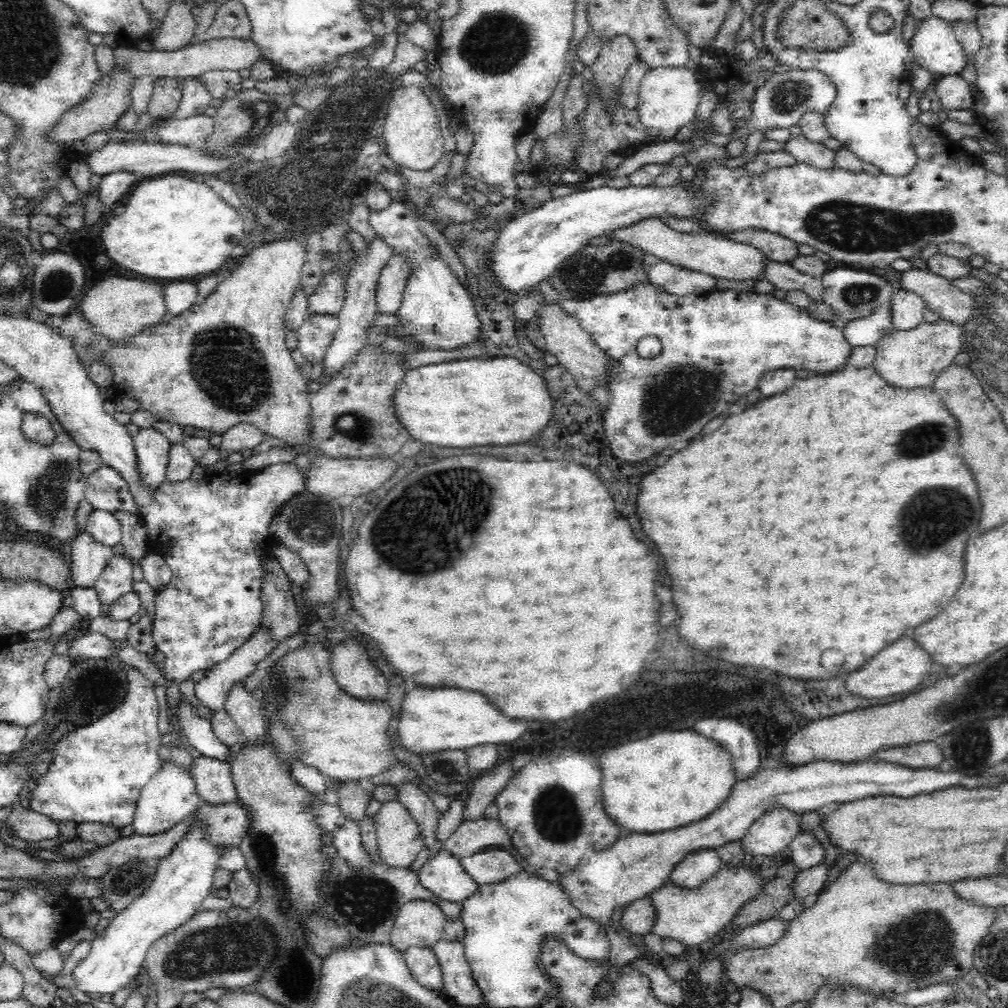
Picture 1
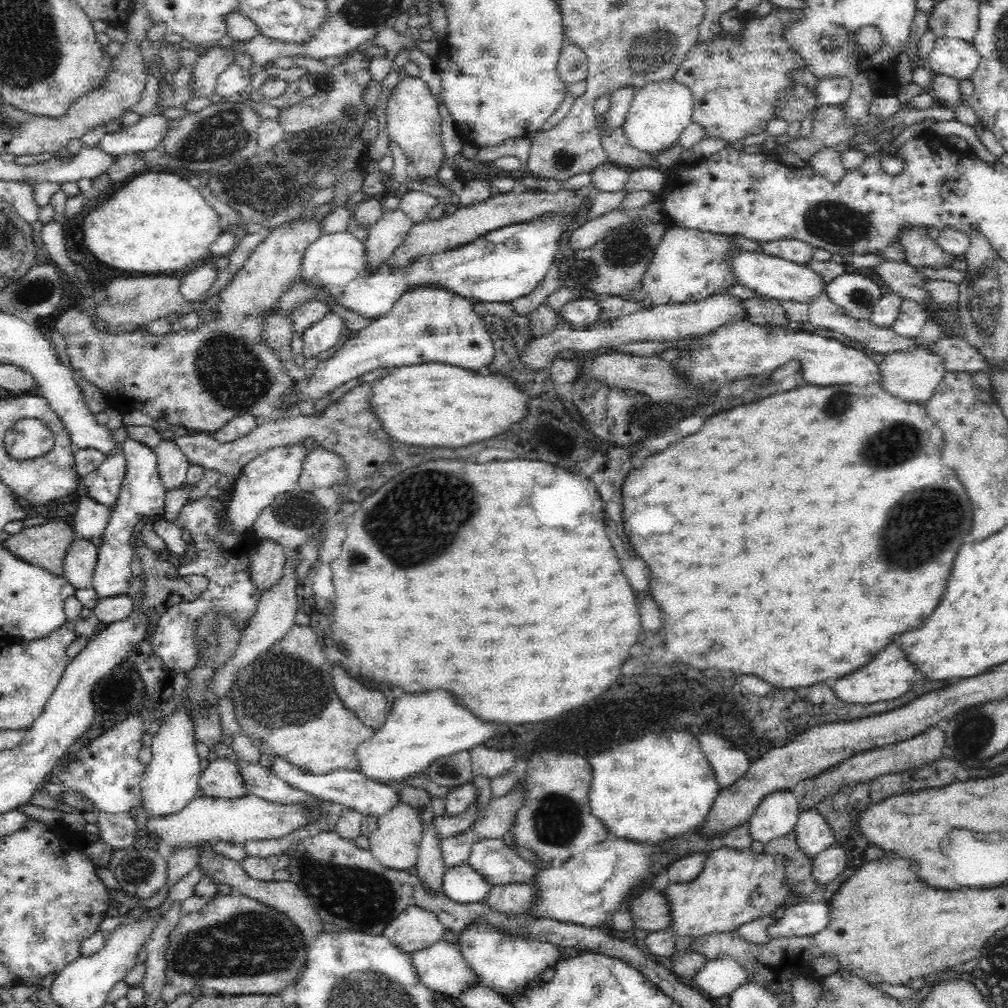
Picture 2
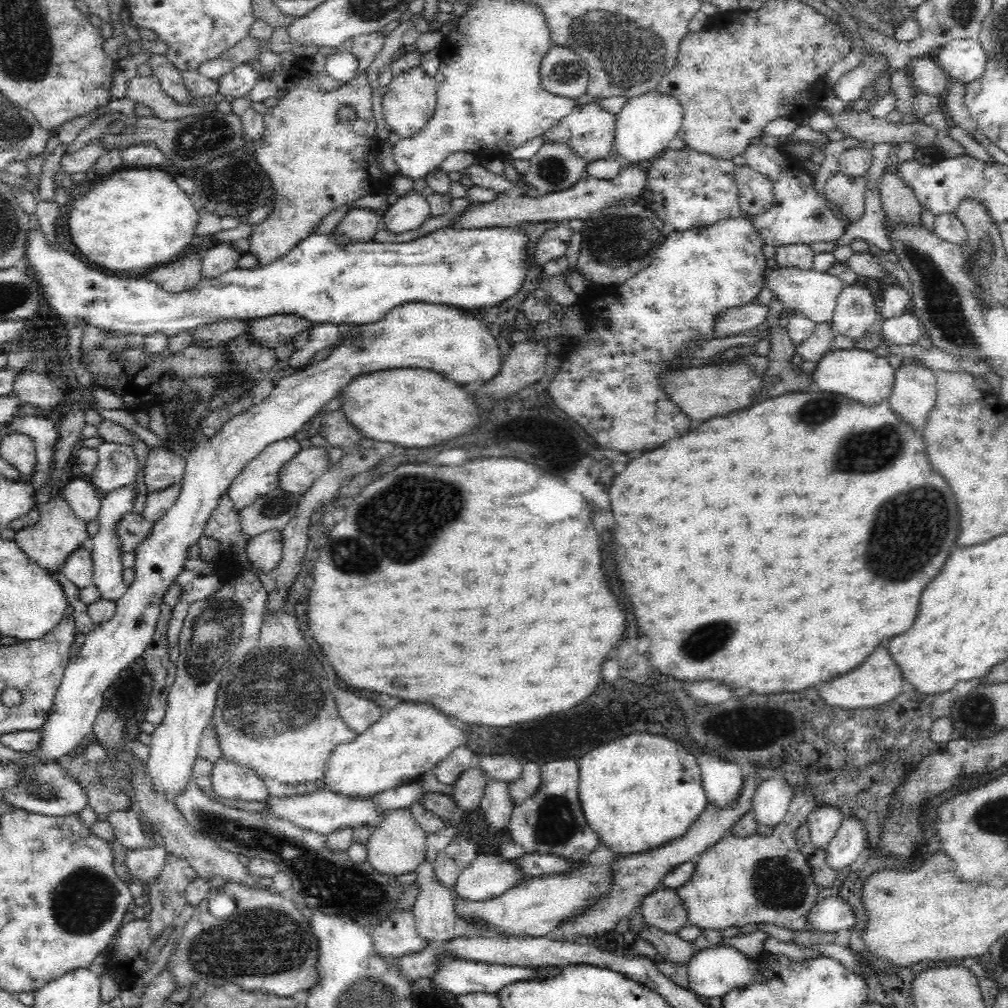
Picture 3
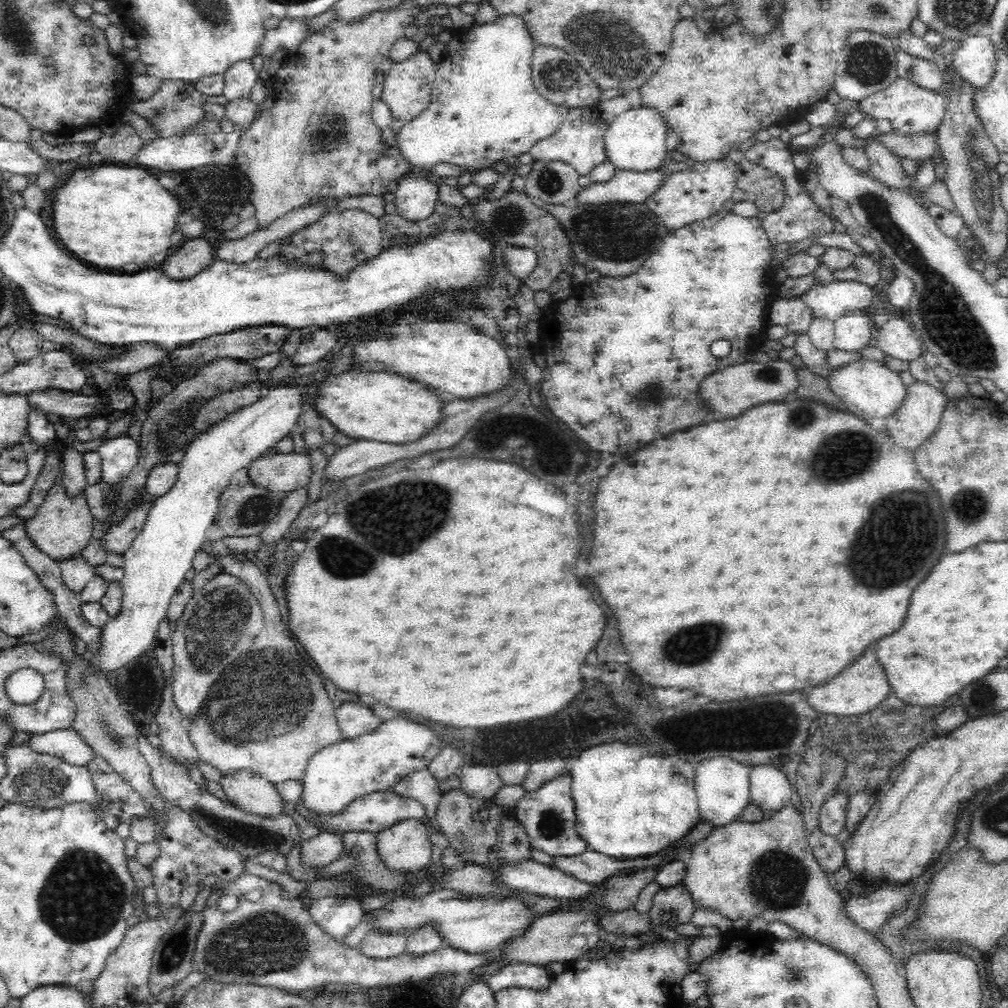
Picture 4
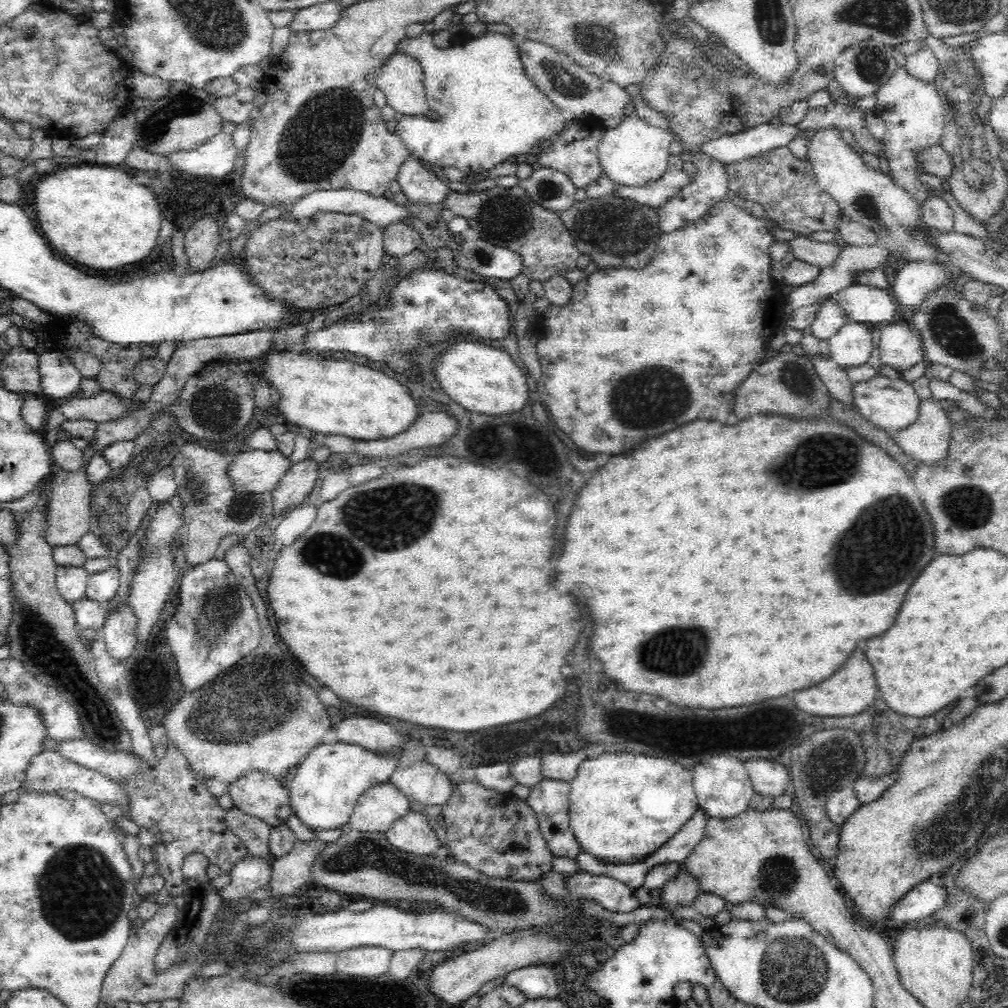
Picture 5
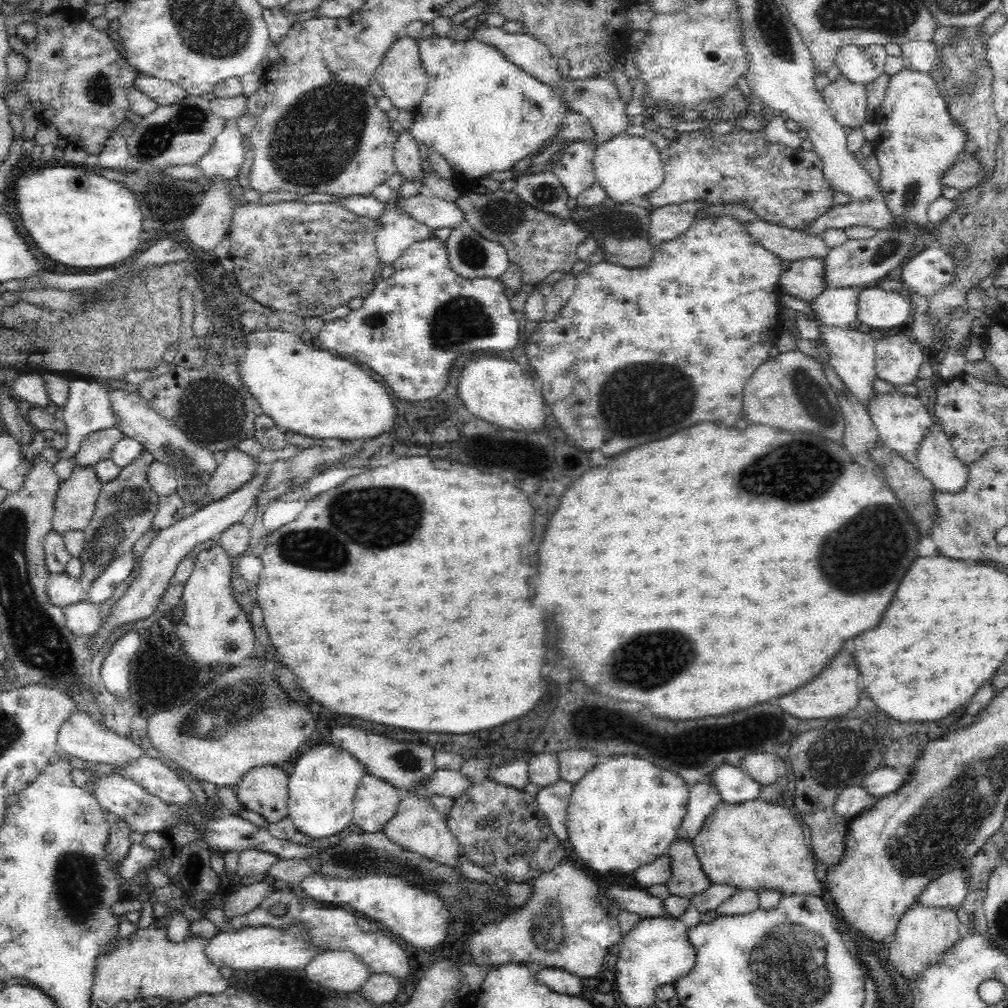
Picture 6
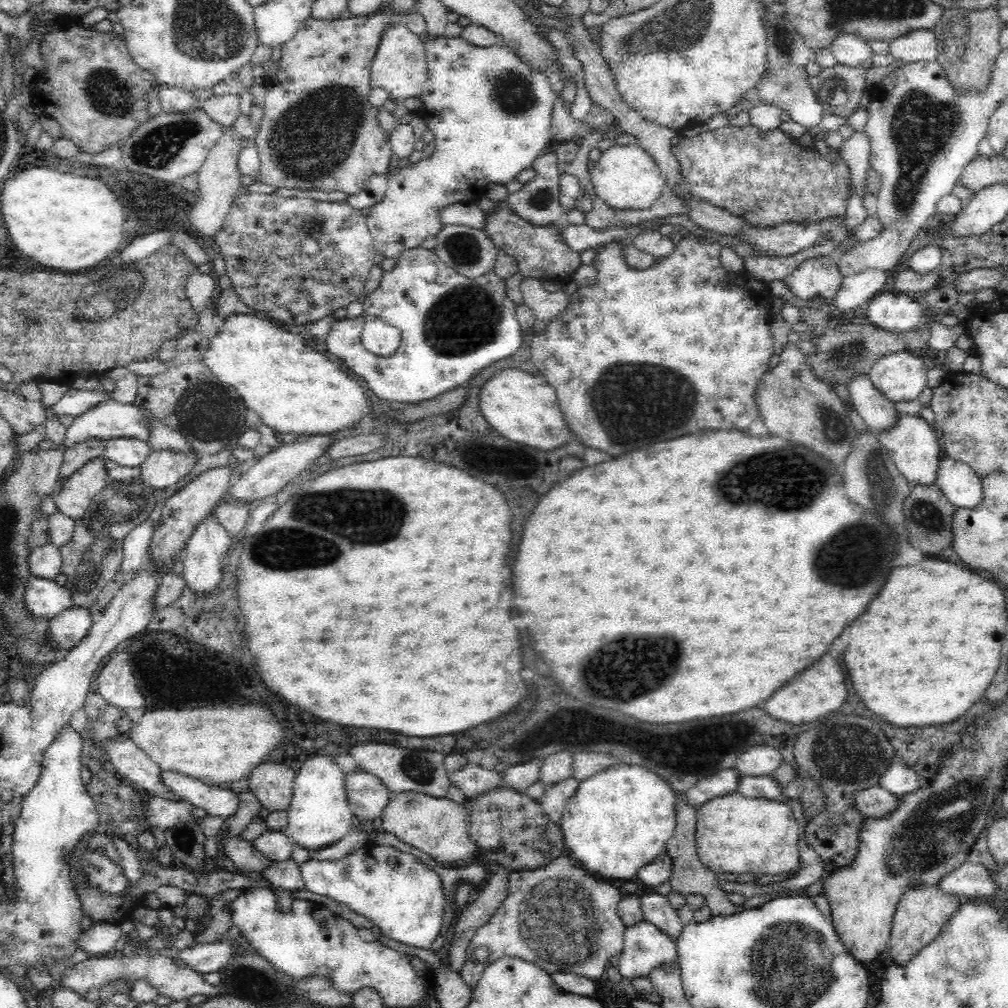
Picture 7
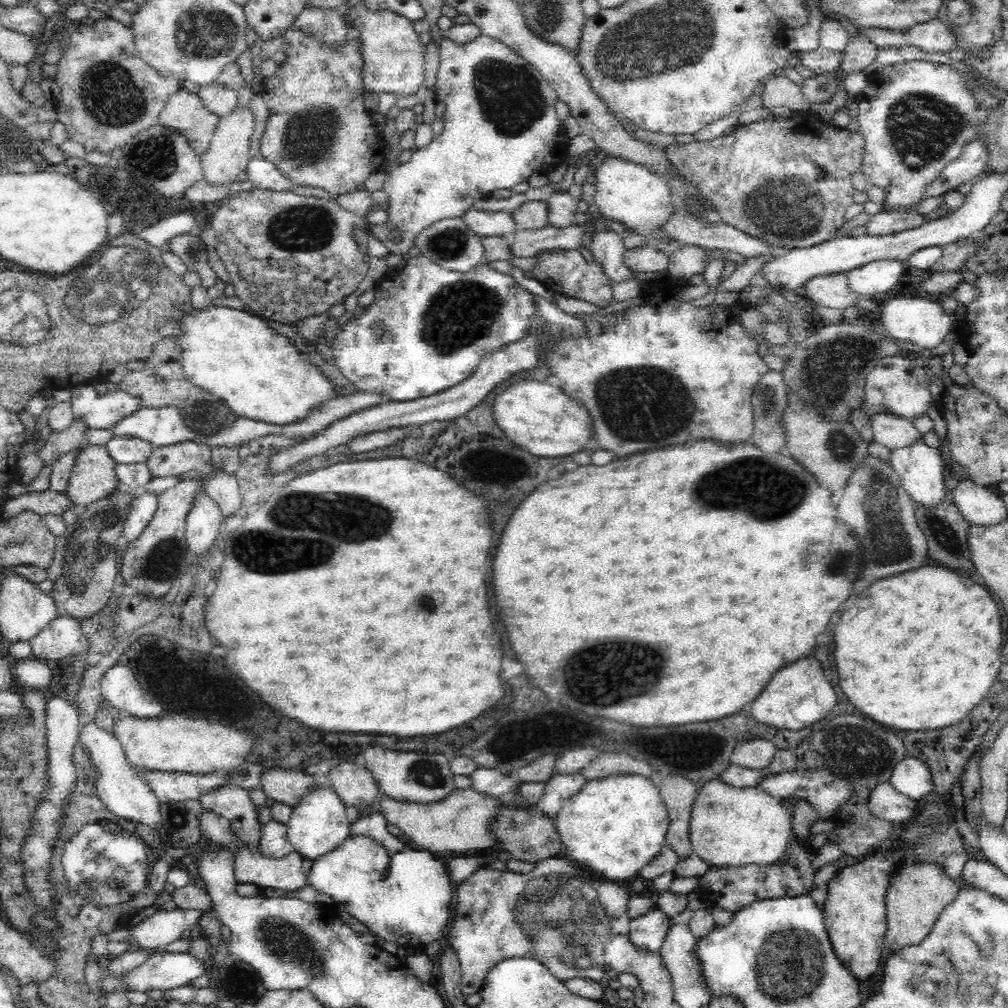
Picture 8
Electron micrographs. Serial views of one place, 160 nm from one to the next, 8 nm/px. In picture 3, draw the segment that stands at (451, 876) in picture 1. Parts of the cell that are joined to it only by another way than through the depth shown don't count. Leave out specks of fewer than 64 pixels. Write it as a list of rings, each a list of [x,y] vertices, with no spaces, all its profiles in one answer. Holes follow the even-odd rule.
[[[480,855],[458,874],[453,894],[470,902],[480,902],[496,898],[524,880],[526,875],[512,860]]]

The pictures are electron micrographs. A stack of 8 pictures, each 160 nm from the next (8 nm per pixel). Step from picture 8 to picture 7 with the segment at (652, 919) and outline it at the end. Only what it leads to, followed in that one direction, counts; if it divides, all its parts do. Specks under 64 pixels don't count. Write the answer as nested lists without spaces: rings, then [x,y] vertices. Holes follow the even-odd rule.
[[[645,921],[628,927],[623,936],[623,946],[617,966],[621,976],[634,980],[635,978],[648,977],[656,967],[676,965],[677,942],[675,940],[676,938],[669,937],[654,924]]]

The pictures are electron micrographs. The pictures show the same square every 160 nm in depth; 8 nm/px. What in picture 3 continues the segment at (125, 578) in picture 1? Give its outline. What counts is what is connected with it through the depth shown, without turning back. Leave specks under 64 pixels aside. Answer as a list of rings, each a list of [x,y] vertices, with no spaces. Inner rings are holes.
[[[130,482],[126,486],[120,487],[118,490],[106,493],[100,500],[101,509],[97,516],[98,531],[89,541],[91,555],[93,558],[93,583],[98,587],[101,598],[109,601],[117,601],[126,591],[127,587],[124,584],[123,571],[125,567],[122,565],[122,550],[121,542],[119,541],[118,525],[120,521],[130,514],[134,508],[134,502],[137,497],[137,482]]]

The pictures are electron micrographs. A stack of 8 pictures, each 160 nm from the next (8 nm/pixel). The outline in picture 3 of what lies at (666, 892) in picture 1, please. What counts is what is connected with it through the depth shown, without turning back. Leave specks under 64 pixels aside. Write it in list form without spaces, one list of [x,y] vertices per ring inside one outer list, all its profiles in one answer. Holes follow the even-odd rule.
[[[803,783],[794,790],[788,814],[784,822],[773,828],[770,836],[748,836],[739,838],[728,834],[714,846],[709,847],[701,856],[694,860],[695,870],[692,878],[682,886],[673,889],[680,897],[687,913],[687,923],[703,930],[721,931],[730,927],[745,927],[746,925],[769,923],[783,929],[810,930],[807,915],[818,901],[819,887],[811,875],[807,858],[802,855],[795,844],[795,830],[807,822],[807,817],[818,808],[816,803],[816,785]]]

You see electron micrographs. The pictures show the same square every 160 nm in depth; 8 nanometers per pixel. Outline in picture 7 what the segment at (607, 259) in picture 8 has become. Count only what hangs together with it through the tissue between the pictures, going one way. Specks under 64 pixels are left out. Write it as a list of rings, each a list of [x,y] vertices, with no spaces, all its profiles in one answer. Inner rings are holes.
[[[684,232],[684,236],[678,236],[670,240],[672,252],[667,257],[655,257],[655,264],[644,270],[632,269],[624,261],[623,244],[608,243],[596,253],[591,262],[595,268],[595,280],[592,284],[578,286],[578,289],[567,295],[567,308],[552,318],[546,324],[544,330],[532,332],[530,356],[532,364],[537,368],[538,374],[547,382],[548,386],[554,388],[558,402],[560,402],[560,413],[572,432],[580,438],[584,446],[602,450],[612,456],[620,456],[632,450],[640,450],[654,442],[672,440],[678,436],[694,434],[702,428],[726,428],[726,430],[746,430],[754,419],[759,419],[759,407],[756,406],[755,390],[759,385],[760,378],[767,372],[770,357],[773,353],[773,338],[770,332],[772,318],[768,313],[772,308],[770,291],[767,282],[752,276],[743,266],[742,270],[727,270],[720,261],[720,241],[707,241],[702,236],[694,236]]]

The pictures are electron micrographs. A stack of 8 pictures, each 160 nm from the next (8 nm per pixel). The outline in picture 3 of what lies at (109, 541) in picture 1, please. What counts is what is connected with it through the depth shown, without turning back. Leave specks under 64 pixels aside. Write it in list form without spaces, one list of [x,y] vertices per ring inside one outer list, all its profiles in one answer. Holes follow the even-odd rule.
[[[74,477],[69,482],[64,490],[64,498],[84,525],[96,520],[99,515],[101,502],[96,495],[96,488],[80,477]]]

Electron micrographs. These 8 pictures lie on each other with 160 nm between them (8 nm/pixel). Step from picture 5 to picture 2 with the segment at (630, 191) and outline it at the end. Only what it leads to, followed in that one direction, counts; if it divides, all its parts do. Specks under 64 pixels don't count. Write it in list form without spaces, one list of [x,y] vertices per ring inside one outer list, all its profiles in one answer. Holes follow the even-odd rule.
[[[563,189],[558,193],[542,190],[526,193],[517,190],[497,195],[477,205],[460,206],[458,211],[447,217],[431,220],[428,224],[413,224],[404,242],[388,257],[386,263],[392,268],[408,267],[414,259],[420,258],[421,255],[433,255],[437,252],[464,246],[471,243],[473,239],[480,238],[481,235],[488,234],[503,226],[530,222],[542,214],[572,213],[576,204],[571,191]]]

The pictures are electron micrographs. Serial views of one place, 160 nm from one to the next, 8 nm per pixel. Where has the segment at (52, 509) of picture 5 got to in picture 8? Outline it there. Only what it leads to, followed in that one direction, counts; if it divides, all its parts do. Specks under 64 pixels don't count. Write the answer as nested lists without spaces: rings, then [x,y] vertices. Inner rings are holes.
[[[106,446],[79,448],[75,465],[64,494],[79,509],[100,498],[110,496],[119,482],[116,480],[116,462]]]

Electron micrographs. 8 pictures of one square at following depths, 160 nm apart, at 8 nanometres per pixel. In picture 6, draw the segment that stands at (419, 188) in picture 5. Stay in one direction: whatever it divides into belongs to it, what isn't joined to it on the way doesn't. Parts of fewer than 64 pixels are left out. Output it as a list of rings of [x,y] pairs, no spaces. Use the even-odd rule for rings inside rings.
[[[407,129],[400,131],[394,145],[393,159],[395,167],[402,180],[412,180],[420,183],[421,188],[425,186],[424,169],[422,169],[422,157],[420,157],[419,146]]]

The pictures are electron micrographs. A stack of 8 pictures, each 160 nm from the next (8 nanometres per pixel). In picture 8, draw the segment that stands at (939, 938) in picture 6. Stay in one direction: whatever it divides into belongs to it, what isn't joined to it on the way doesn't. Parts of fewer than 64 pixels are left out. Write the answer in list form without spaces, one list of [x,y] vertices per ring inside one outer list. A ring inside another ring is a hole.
[[[904,863],[893,872],[885,891],[887,914],[886,946],[894,952],[920,944],[929,935],[938,916],[957,897],[957,880],[948,877],[939,863]]]

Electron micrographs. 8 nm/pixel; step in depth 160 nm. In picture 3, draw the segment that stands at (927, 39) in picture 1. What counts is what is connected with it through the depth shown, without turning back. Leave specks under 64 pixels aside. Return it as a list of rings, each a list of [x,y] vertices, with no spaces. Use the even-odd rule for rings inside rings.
[[[977,38],[951,40],[933,53],[937,65],[950,81],[967,84],[982,76],[986,53]]]

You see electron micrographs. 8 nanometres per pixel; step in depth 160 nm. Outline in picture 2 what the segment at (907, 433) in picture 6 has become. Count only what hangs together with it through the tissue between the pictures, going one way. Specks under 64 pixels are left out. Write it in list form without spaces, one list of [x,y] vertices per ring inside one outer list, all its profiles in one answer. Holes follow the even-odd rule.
[[[746,314],[746,320],[738,320],[734,323],[727,323],[726,325],[721,325],[716,330],[710,330],[710,332],[706,332],[706,334],[698,334],[698,336],[682,336],[681,339],[684,344],[682,346],[677,345],[675,348],[679,351],[682,351],[684,353],[685,358],[682,358],[677,364],[672,364],[672,366],[676,366],[678,370],[682,371],[682,374],[686,375],[686,378],[691,379],[692,382],[696,383],[696,386],[703,387],[704,390],[713,390],[716,391],[716,396],[726,396],[726,394],[729,394],[729,387],[730,384],[733,383],[735,380],[744,378],[746,376],[749,377],[755,377],[759,374],[770,374],[773,370],[776,370],[780,365],[786,364],[788,362],[798,362],[801,366],[801,372],[804,375],[804,378],[806,382],[809,385],[814,386],[830,386],[830,385],[854,385],[854,386],[860,386],[861,388],[866,385],[870,384],[878,384],[880,380],[880,369],[878,364],[874,363],[869,353],[865,350],[861,351],[859,349],[856,349],[855,347],[845,345],[841,341],[838,341],[838,339],[830,338],[830,337],[824,337],[822,335],[818,335],[811,331],[810,328],[804,327],[804,326],[786,326],[786,327],[774,327],[770,325],[758,325],[754,323],[750,323],[748,321],[748,315]]]

